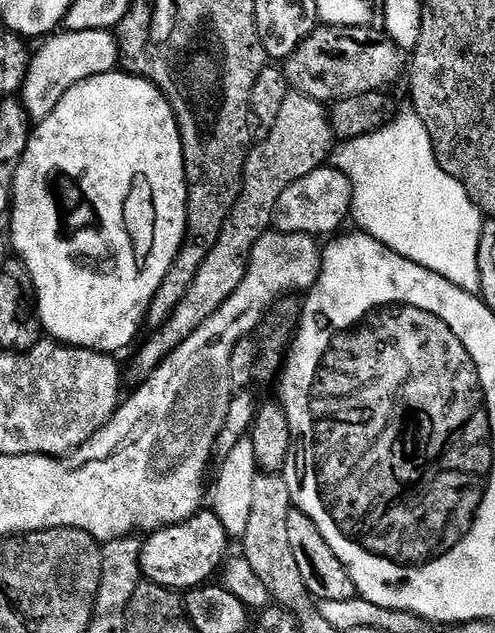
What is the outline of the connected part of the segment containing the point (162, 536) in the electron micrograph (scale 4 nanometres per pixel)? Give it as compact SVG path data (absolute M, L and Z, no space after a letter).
M202 510L181 524L172 524L169 528L160 528L157 532L148 533L144 540L145 545L141 548L139 562L140 575L148 583L174 590L199 588L202 584L212 581L213 571L217 567L218 571L226 559L225 547L231 543L231 537L223 522L212 510Z

